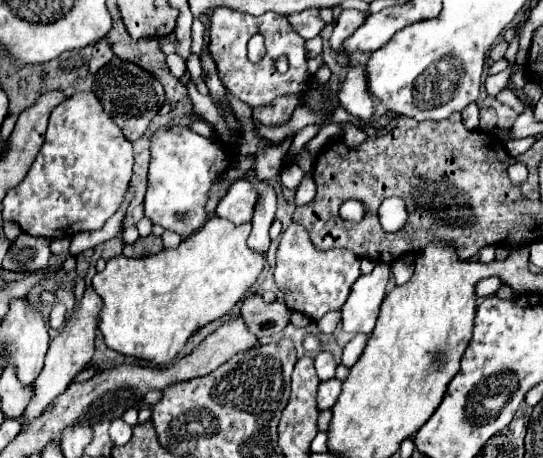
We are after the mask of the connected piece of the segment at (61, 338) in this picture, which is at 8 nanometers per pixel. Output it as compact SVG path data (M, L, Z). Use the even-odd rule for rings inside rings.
M84 292L80 306L76 308L76 312L68 318L66 326L62 328L62 332L50 342L50 348L46 352L46 362L44 368L40 372L40 376L36 378L34 384L34 398L28 404L26 412L24 412L24 420L22 426L28 424L32 418L40 416L44 412L44 408L56 398L60 396L68 384L72 382L72 378L84 370L84 366L90 362L92 354L94 354L94 336L98 330L98 316L100 316L100 308L102 308L102 300L100 296L96 296L96 292Z

